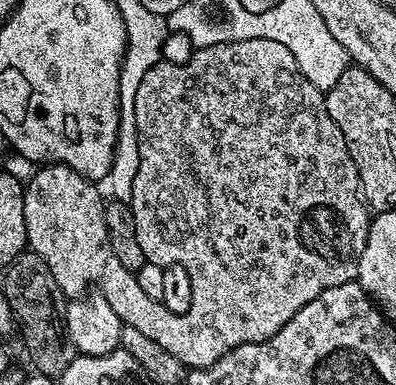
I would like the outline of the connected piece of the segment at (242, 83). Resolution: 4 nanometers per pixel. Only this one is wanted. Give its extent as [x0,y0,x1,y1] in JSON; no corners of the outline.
[23,38,371,369]

